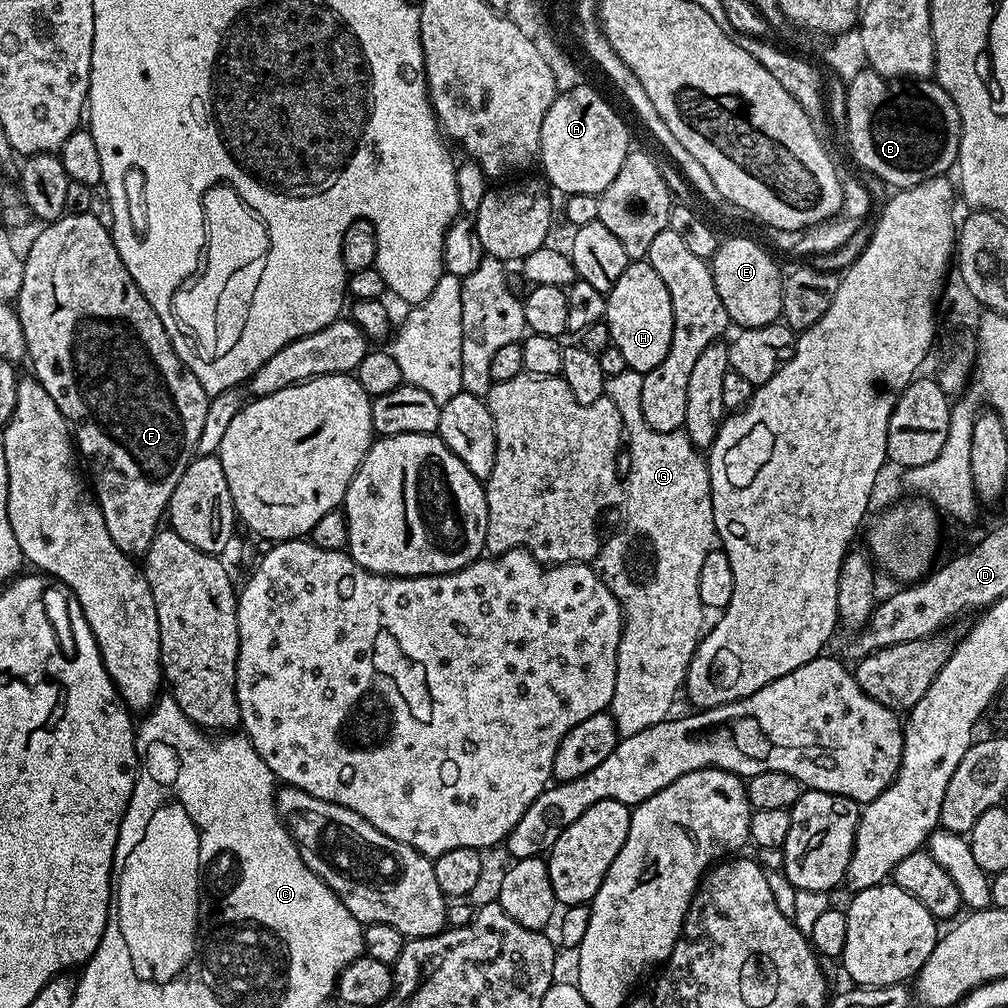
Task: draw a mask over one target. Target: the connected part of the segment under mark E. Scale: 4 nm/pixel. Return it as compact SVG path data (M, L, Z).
M732 236L717 248L710 267L718 298L722 298L729 321L737 329L775 324L781 319L784 276L762 245L744 236Z

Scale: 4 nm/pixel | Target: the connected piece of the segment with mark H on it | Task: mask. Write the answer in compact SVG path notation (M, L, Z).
M647 259L629 262L618 282L606 294L608 305L603 323L608 326L611 347L622 353L628 366L635 372L649 372L666 358L670 338L674 334L674 310L670 306L670 290L662 282L662 274L648 264Z

